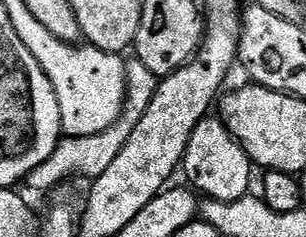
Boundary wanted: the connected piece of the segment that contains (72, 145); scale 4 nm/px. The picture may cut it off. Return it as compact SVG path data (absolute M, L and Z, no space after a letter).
M135 56L127 59L124 64L126 66L126 94L124 95L122 114L119 115L117 122L112 123L110 127L102 130L99 134L63 137L55 147L53 154L50 154L45 162L36 166L25 176L25 186L27 185L36 192L44 192L52 189L58 182L72 174L80 174L86 176L88 180L93 180L100 177L111 162L118 158L119 151L122 150L127 139L138 126L138 122L142 120L142 115L145 114L147 107L150 106L160 81L159 77L156 77Z

